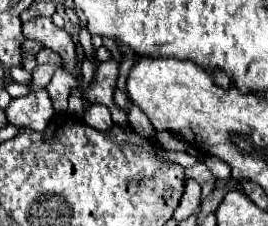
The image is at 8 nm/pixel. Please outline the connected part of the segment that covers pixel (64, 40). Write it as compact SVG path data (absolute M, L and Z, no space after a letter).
M35 16L33 20L25 22L23 24L23 38L25 40L37 40L43 46L59 52L63 62L65 62L65 70L75 74L75 44L63 28L57 28L51 22L51 18Z

